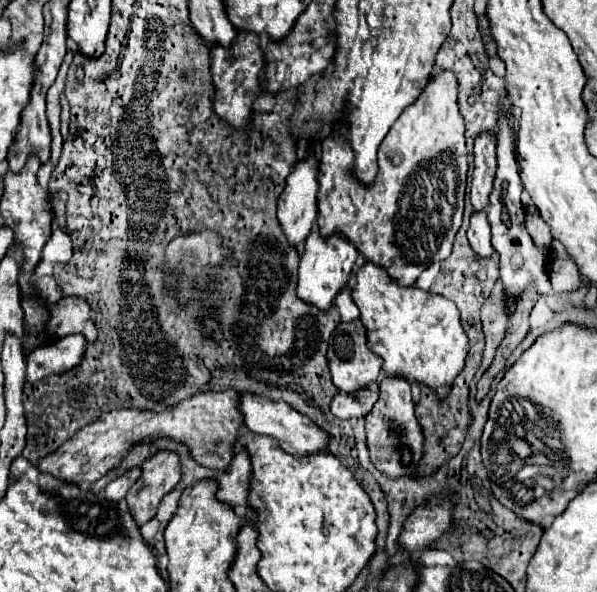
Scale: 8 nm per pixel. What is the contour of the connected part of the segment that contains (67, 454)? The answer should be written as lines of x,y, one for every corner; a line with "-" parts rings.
227,389
217,393
197,393
195,397
185,399
161,413
139,409
107,411
95,423
85,425
53,455
39,459
35,467
41,473
49,473
63,483
83,483
83,481
93,483
101,479
107,471
115,469
127,455
131,445
139,441
153,441
157,437
173,437
189,445
197,463
211,469
227,471
235,457
241,427
245,425
239,405
241,405
239,393
235,389

